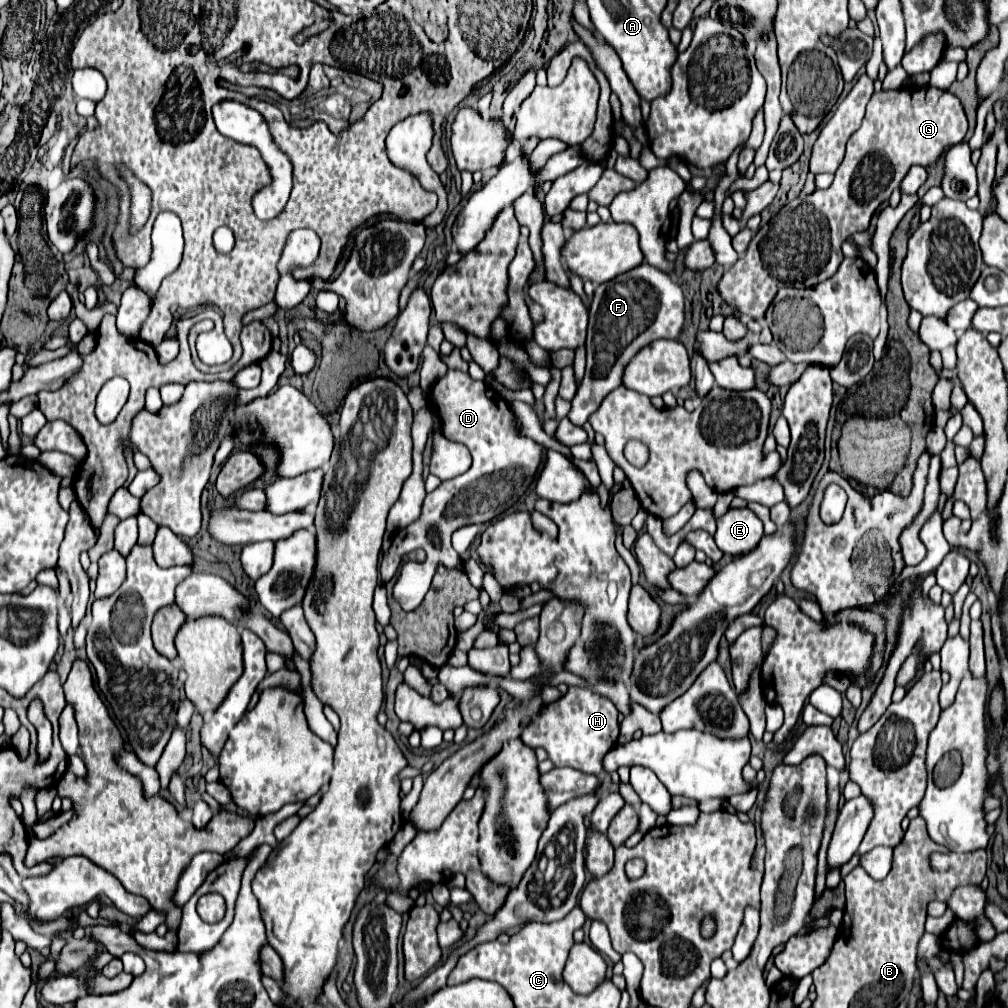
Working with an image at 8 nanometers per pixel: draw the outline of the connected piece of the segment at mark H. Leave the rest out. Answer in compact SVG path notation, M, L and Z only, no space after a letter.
M570 686L568 692L556 702L544 704L544 708L540 708L540 712L528 722L522 740L530 748L544 748L556 766L570 766L586 774L600 776L604 752L616 744L620 735L619 722L623 719L624 715L619 714L610 698L588 688Z

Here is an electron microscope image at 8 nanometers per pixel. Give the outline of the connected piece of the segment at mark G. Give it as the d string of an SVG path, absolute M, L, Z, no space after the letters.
M932 86L924 88L902 88L902 90L882 90L876 92L866 108L866 116L862 126L856 130L856 134L848 140L846 156L836 170L836 178L830 188L816 190L814 194L802 196L786 204L768 224L764 224L756 236L752 238L746 256L742 256L720 280L718 290L722 298L736 306L736 310L754 320L762 320L764 312L768 310L772 298L776 296L776 290L782 286L794 286L794 288L812 288L818 282L832 276L832 272L838 270L842 262L842 242L852 236L854 232L868 230L870 218L876 212L876 208L886 200L886 194L890 198L892 190L900 186L900 180L908 174L908 168L912 164L920 166L932 166L938 164L944 156L944 152L964 140L968 132L968 120L962 108L962 102L958 96L950 94L948 90L938 90Z

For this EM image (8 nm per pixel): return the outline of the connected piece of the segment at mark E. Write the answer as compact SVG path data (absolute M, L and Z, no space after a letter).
M734 508L718 518L714 540L724 554L744 556L744 552L752 552L752 548L760 544L762 536L762 520L750 508Z

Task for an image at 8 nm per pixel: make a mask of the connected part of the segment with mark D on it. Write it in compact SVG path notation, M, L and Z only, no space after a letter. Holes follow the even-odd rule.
M448 370L444 378L440 378L432 390L430 396L432 406L442 418L444 424L444 436L452 442L464 444L472 454L472 466L466 474L442 482L434 492L430 492L424 500L422 516L412 522L408 528L398 530L392 536L392 548L384 554L380 562L380 578L382 584L386 584L402 564L402 558L422 548L426 552L426 586L420 586L418 604L424 600L426 592L430 590L432 578L436 574L436 568L442 564L446 568L458 568L462 564L460 554L452 548L450 536L454 530L466 526L466 524L484 524L492 518L500 516L504 512L504 496L522 496L528 486L532 484L536 472L540 470L542 458L544 458L544 446L536 444L532 438L522 436L520 428L514 420L514 412L510 404L496 394L486 382L476 382L464 372ZM428 526L438 526L442 536L442 548L436 550L428 540Z

